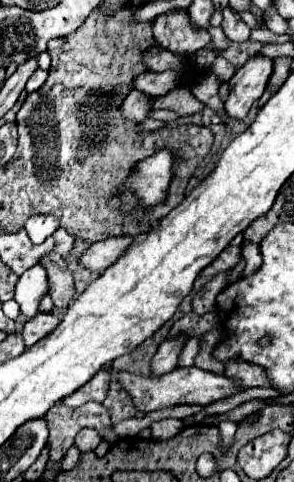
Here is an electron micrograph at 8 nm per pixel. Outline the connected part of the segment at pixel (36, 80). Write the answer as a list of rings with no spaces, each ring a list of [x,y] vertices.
[[[36,69],[36,71],[30,75],[28,83],[26,83],[26,91],[28,91],[28,93],[32,93],[32,91],[40,89],[40,87],[44,85],[44,81],[46,81],[46,79],[48,79],[48,71],[44,71],[44,69]]]

